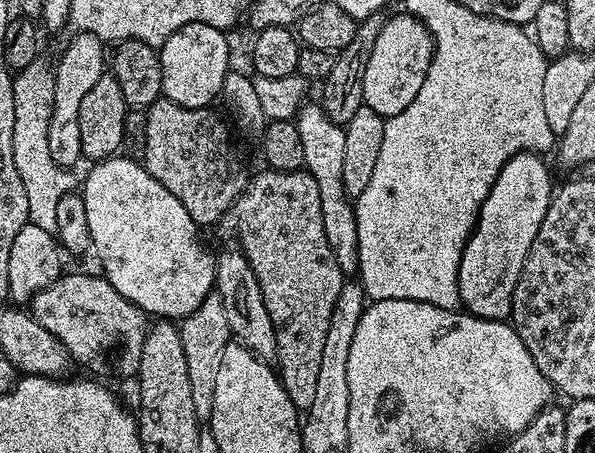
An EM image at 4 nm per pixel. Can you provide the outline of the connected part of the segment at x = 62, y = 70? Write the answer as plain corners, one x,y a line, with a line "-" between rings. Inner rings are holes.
76,32
72,34
63,50
58,64
54,66
54,106
51,108
50,124
48,125
48,147
50,156
60,167
72,168
83,157
81,150
81,134
79,133
78,112
86,93
106,74
108,54
105,41
96,34

